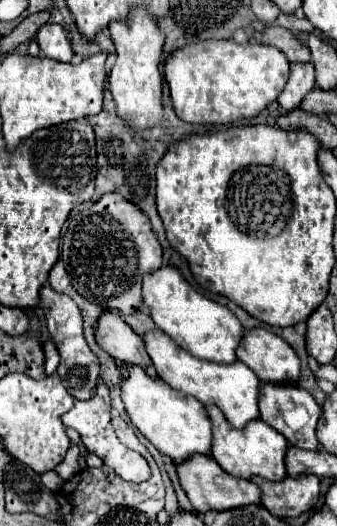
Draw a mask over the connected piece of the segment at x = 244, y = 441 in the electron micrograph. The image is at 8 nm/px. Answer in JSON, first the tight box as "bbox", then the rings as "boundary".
{"bbox":[206,405,288,481],"boundary":[[[206,405],[206,413],[212,423],[214,431],[214,441],[212,441],[212,451],[210,457],[230,475],[250,479],[252,475],[264,477],[268,481],[282,481],[286,477],[286,467],[284,467],[284,455],[288,449],[288,443],[284,435],[274,431],[274,427],[266,425],[262,419],[254,419],[246,423],[242,429],[234,429],[222,415],[222,411],[216,405]]]}

